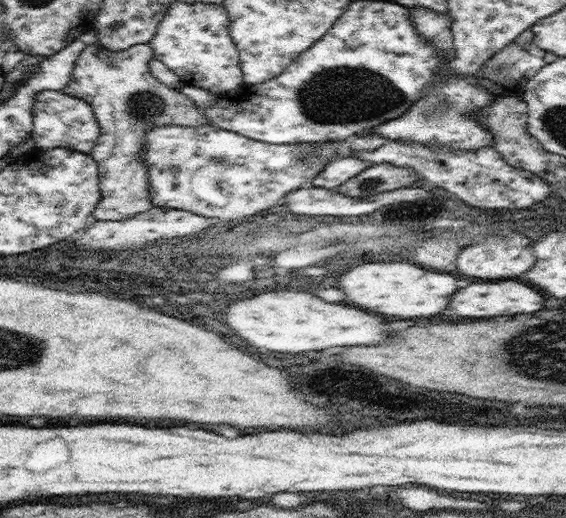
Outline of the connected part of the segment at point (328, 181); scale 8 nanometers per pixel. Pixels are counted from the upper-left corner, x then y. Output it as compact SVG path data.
M337 155L330 159L315 177L312 178L309 185L326 188L331 190L338 188L348 179L360 174L366 170L371 164L358 157Z

